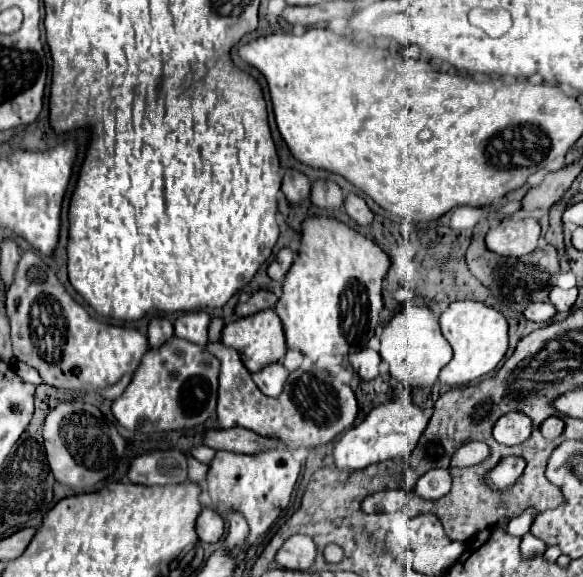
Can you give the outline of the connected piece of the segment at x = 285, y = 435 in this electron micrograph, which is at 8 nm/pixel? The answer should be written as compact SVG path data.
M207 343L211 355L221 363L219 371L219 397L217 397L217 423L221 429L235 425L247 427L259 435L279 437L289 449L305 445L321 445L335 439L341 431L349 429L357 417L357 399L349 385L333 379L327 371L313 365L311 371L297 369L289 375L289 385L277 399L265 397L257 391L249 371L241 363L237 351L219 343Z

